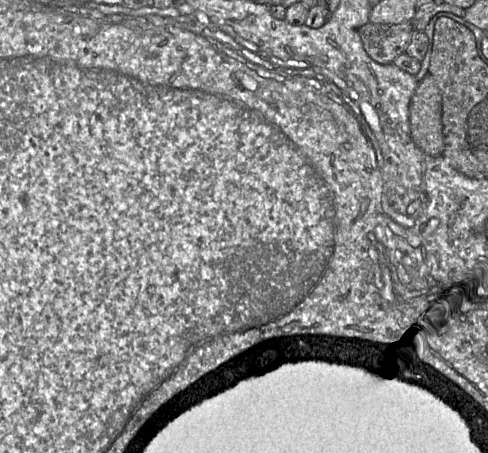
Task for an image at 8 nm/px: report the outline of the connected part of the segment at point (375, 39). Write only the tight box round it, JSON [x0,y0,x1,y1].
[358,22,414,64]

